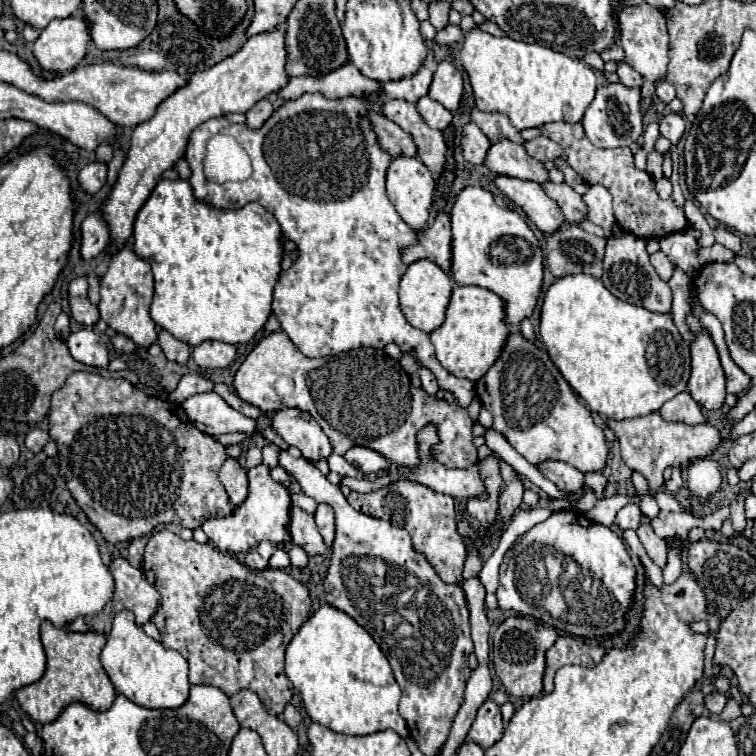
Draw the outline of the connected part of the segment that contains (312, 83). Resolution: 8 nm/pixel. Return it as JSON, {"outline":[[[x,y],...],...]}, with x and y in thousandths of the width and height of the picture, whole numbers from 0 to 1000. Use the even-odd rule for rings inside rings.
{"outline":[[[456,82],[451,90],[427,101],[385,103],[382,111],[369,119],[369,127],[374,132],[390,132],[403,122],[425,122],[438,130],[454,130],[454,127],[480,130],[483,124],[499,122],[499,116],[501,116],[501,108],[483,103],[464,82]]]}

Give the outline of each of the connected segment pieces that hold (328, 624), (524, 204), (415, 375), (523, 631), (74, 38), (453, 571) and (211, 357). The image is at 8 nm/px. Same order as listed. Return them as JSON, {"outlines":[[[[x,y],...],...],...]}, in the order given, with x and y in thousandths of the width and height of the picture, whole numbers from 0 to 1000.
{"outlines":[[[[430,799],[409,815],[409,820],[396,831],[396,836],[388,841],[388,847],[380,854],[377,892],[390,907],[390,913],[398,915],[401,934],[414,955],[446,971],[462,971],[462,974],[485,974],[504,966],[520,966],[530,976],[541,974],[538,958],[525,939],[530,926],[530,910],[520,897],[512,870],[507,868],[496,847],[488,841],[488,836],[480,833],[456,810],[448,810],[446,804]]],[[[657,233],[655,243],[700,286],[700,291],[718,310],[734,310],[747,296],[747,286],[742,275],[734,270],[734,265],[724,259],[724,254],[713,243],[681,238],[671,233]]],[[[533,468],[533,474],[528,479],[536,487],[536,492],[544,497],[544,508],[557,511],[557,505],[554,505],[554,479],[544,468]]],[[[673,815],[652,839],[652,881],[676,921],[700,926],[718,915],[718,889],[721,889],[721,862],[737,847],[734,831],[721,831],[700,815]]],[[[107,24],[70,26],[44,58],[44,74],[60,95],[91,95],[112,74],[118,58],[115,29]]],[[[528,635],[528,638],[520,638],[520,640],[499,648],[499,651],[491,651],[491,653],[464,651],[459,656],[459,664],[480,680],[488,680],[488,683],[496,683],[504,688],[509,685],[509,688],[520,690],[520,696],[536,698],[546,714],[546,725],[565,738],[565,743],[575,751],[575,757],[581,759],[581,765],[586,770],[591,770],[591,772],[610,770],[610,754],[612,754],[612,746],[618,738],[618,728],[604,704],[597,656],[578,653],[560,640]]],[[[274,450],[255,463],[255,476],[266,487],[300,487],[313,474],[313,460],[298,452]]]]}

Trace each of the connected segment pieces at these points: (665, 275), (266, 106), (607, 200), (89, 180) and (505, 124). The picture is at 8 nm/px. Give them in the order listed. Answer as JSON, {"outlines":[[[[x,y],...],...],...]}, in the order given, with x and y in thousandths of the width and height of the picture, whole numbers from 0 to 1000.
{"outlines":[[[[874,331],[866,333],[866,336],[861,336],[861,349],[864,349],[864,354],[869,357],[869,362],[872,362],[877,370],[885,370],[888,362],[890,362],[890,357],[893,357],[893,352],[888,349],[888,344],[885,344]]],[[[353,130],[343,132],[343,135],[324,151],[324,153],[327,153],[327,167],[329,167],[329,169],[345,169],[348,161],[358,153],[358,148],[361,148],[361,138],[358,138]]],[[[784,243],[779,254],[771,259],[776,275],[779,275],[779,291],[798,304],[808,304],[813,296],[811,286],[811,259],[798,243]]],[[[120,214],[104,228],[104,243],[112,249],[118,257],[126,257],[142,235],[142,217],[139,214]]],[[[626,143],[623,148],[623,159],[639,172],[639,177],[649,185],[649,188],[660,188],[663,183],[671,183],[681,190],[694,190],[694,183],[689,180],[689,175],[676,164],[673,153],[668,151],[660,151],[660,148],[652,148],[652,151],[644,151],[644,148],[636,148],[631,143]]]]}

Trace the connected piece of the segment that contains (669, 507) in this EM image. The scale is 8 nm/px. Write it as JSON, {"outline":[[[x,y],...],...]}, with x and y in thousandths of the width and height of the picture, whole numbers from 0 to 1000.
{"outline":[[[869,651],[866,653],[866,659],[869,659],[869,664],[872,664],[872,669],[877,672],[877,675],[882,675],[882,677],[903,677],[903,675],[909,675],[909,677],[914,677],[917,680],[917,675],[914,672],[906,672],[906,669],[901,669],[888,653],[882,653],[882,651]]]}

